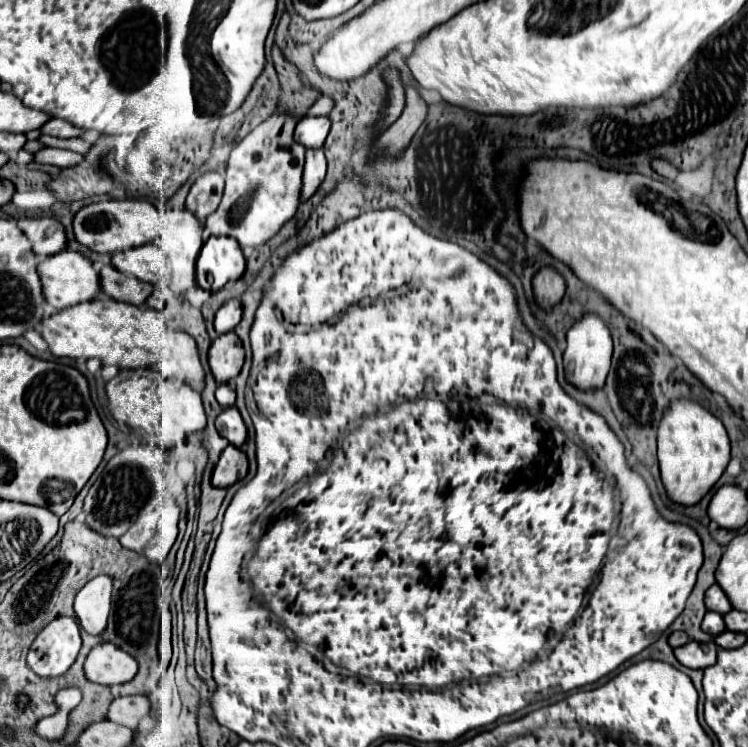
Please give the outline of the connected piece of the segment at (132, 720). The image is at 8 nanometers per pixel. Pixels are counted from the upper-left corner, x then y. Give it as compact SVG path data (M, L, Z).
M121 696L111 702L107 710L107 720L135 730L139 720L147 716L149 710L151 710L151 702L147 696Z

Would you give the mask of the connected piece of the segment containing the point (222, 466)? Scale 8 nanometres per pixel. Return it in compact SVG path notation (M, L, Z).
M227 446L213 470L213 486L217 488L229 488L233 486L237 480L245 478L249 472L249 462L247 456L235 448L235 446Z

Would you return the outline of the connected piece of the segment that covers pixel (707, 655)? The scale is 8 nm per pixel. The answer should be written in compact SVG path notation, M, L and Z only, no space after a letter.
M687 642L685 646L675 648L677 660L687 668L709 668L717 662L715 642Z

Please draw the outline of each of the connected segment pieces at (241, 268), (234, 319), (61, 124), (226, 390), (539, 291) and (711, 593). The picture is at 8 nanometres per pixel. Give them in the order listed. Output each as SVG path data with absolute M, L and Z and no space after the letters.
M211 236L197 260L197 282L203 290L219 290L231 280L239 280L245 272L245 258L235 242L227 236Z
M227 300L215 314L215 332L225 334L233 330L241 322L241 302L239 300Z
M49 120L43 128L41 128L43 134L49 134L49 136L57 136L57 138L77 138L77 136L83 136L85 132L75 128L71 122L65 122L65 120Z
M221 384L221 386L217 388L217 402L219 402L223 408L233 406L233 404L235 404L235 390L233 390L233 386Z
M541 268L533 278L533 296L539 308L549 310L561 302L565 294L565 280L553 268Z
M713 584L713 586L705 592L705 606L707 606L707 610L713 610L713 612L717 612L717 614L721 614L721 616L731 610L731 602L727 600L725 592L723 592L717 584Z

